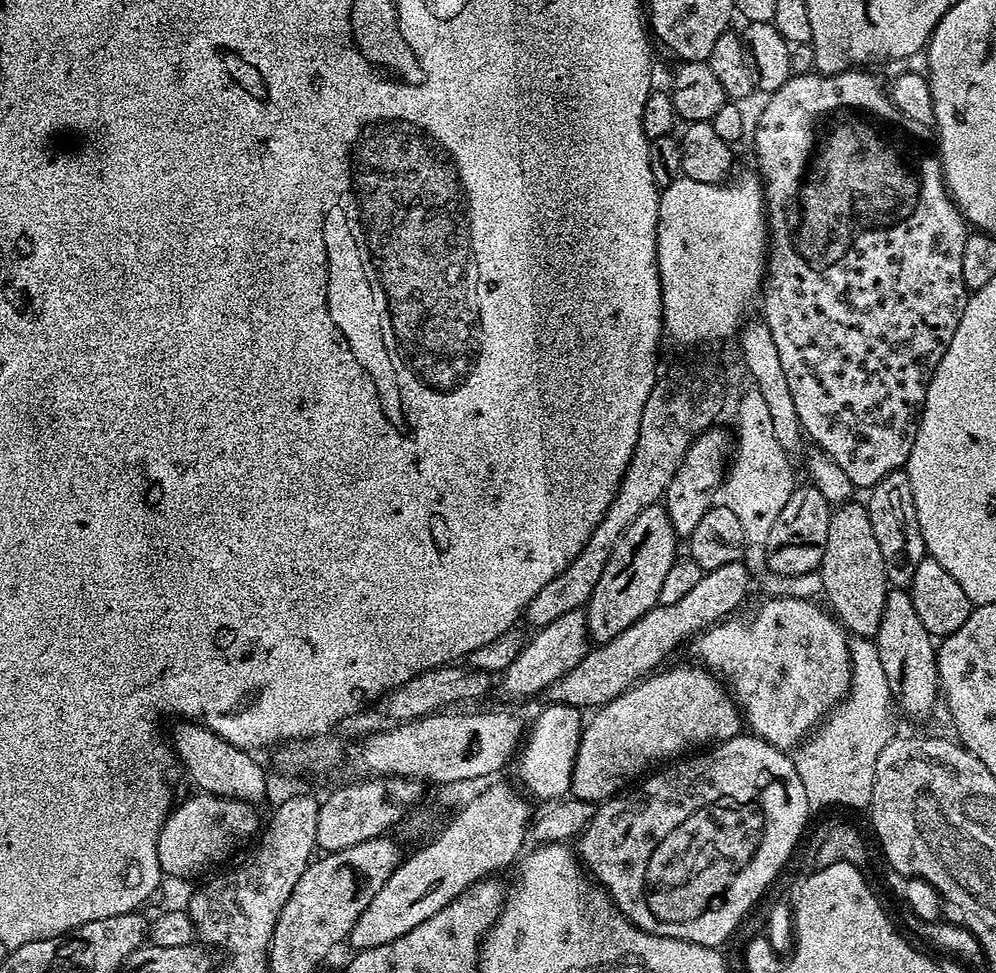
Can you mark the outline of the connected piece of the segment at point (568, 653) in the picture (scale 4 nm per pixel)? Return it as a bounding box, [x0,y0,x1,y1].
[498,610,586,696]

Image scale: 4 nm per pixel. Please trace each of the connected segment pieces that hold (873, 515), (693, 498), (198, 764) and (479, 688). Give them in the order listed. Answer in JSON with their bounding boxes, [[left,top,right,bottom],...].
[[866,471,926,589],[662,426,730,537],[172,722,268,802],[379,662,494,722]]

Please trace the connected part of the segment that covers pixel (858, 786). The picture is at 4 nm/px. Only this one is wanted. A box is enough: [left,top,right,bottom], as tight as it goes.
[795,638,893,809]

